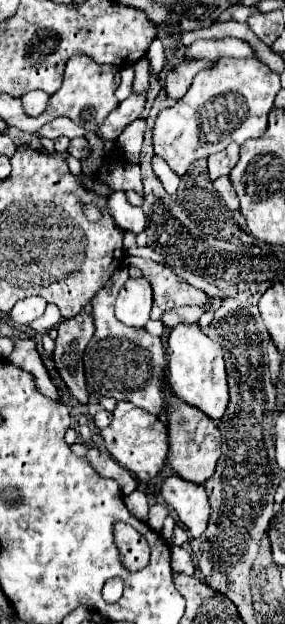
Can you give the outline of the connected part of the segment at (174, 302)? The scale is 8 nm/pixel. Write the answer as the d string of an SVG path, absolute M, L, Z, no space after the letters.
M130 256L127 258L128 266L135 266L143 270L145 278L149 278L153 286L153 310L151 318L159 320L163 312L175 306L203 306L207 308L211 298L187 282L183 282L171 268L157 264L153 260Z

